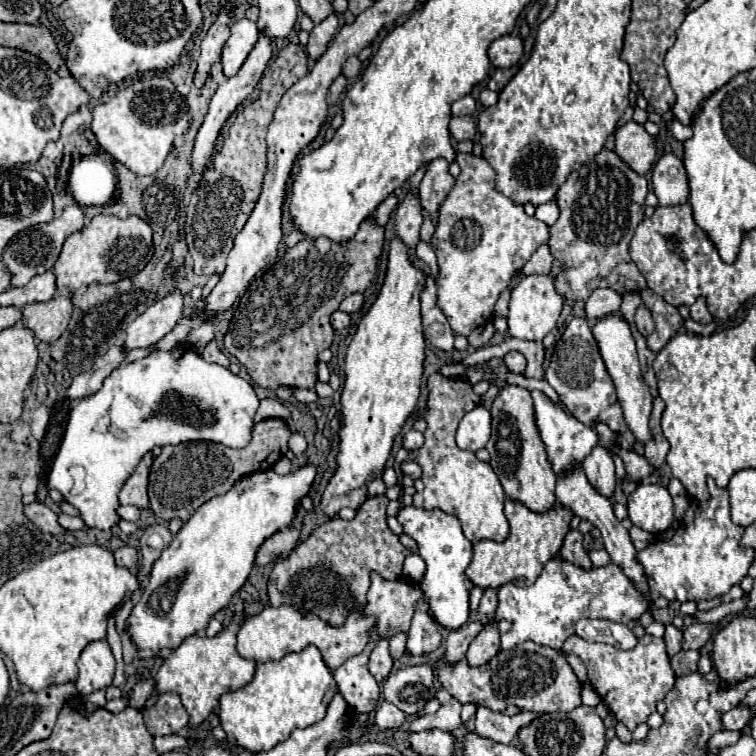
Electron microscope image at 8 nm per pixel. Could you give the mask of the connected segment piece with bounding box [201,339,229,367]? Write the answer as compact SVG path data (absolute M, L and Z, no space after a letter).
M215 339L205 345L205 349L201 351L201 355L203 355L203 359L209 361L209 363L219 363L219 365L223 365L223 367L229 367L229 359L227 359L227 355L221 353L221 349L217 347L217 341L215 341Z

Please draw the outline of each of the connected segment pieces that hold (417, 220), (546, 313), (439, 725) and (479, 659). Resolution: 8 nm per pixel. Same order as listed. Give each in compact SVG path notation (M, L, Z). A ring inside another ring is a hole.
M407 193L405 201L395 211L395 237L407 245L409 261L415 261L415 245L419 243L421 223L421 203L417 197Z
M529 275L523 277L521 283L511 291L509 301L509 335L523 341L541 341L549 331L555 329L557 319L563 309L563 297L555 291L551 275Z
M451 699L451 703L441 705L437 713L425 715L421 719L415 719L409 723L407 733L417 733L417 731L427 731L427 729L443 729L443 731L455 731L461 727L461 705Z
M489 623L469 645L467 651L467 663L469 667L481 667L485 663L491 661L491 657L495 657L499 651L499 629L497 623Z

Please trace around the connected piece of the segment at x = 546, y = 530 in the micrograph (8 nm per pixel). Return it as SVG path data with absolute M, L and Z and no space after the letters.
M507 499L505 517L509 519L509 525L511 525L509 537L503 543L479 541L473 547L473 561L465 569L465 577L481 589L487 589L487 587L499 589L501 585L509 581L513 581L515 585L533 585L545 561L549 561L549 557L555 557L559 553L563 537L569 531L571 515L573 513L561 505L555 505L547 513L533 513L525 505Z

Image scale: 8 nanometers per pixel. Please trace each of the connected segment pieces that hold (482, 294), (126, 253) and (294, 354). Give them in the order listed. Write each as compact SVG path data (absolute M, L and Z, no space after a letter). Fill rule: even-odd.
M457 155L461 167L455 185L439 205L433 233L437 253L437 307L447 317L453 335L469 335L493 317L495 301L509 289L511 279L521 273L539 245L549 241L549 227L527 217L523 207L495 191L495 171L483 157Z
M97 215L91 219L87 227L73 233L63 243L59 259L53 267L53 273L57 277L57 291L61 295L69 295L89 283L117 283L121 279L137 275L137 271L141 271L151 257L153 257L151 227L143 219L135 215L127 219Z
M369 217L345 245L319 237L317 241L303 239L287 249L275 265L253 279L247 293L241 297L225 335L225 349L239 359L251 379L263 389L277 391L285 385L314 390L317 355L331 347L335 335L329 317L347 295L363 293L371 285L383 243L385 227Z

